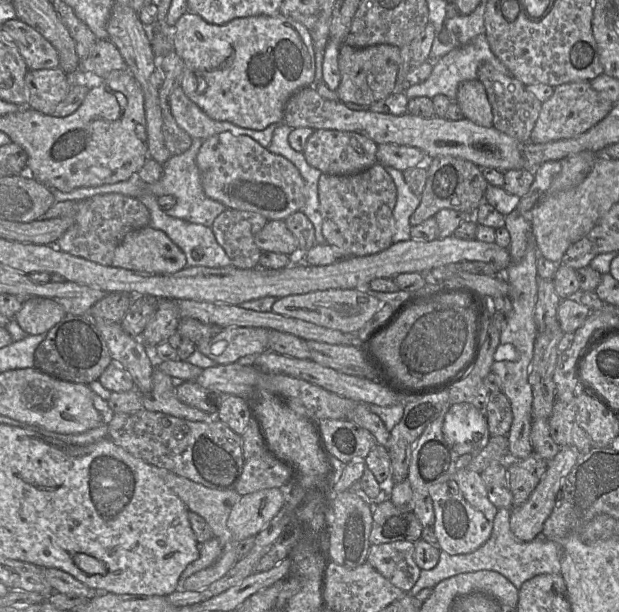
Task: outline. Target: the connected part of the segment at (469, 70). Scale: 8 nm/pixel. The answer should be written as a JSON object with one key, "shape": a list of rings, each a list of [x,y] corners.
{"shape":[[[480,34],[468,43],[454,48],[440,59],[433,61],[430,76],[422,83],[405,87],[404,94],[409,99],[413,97],[428,97],[432,99],[435,95],[444,95],[454,101],[459,85],[464,81],[476,80],[478,67],[485,62],[490,63],[500,73],[514,77],[509,68],[494,55],[486,35]]]}

